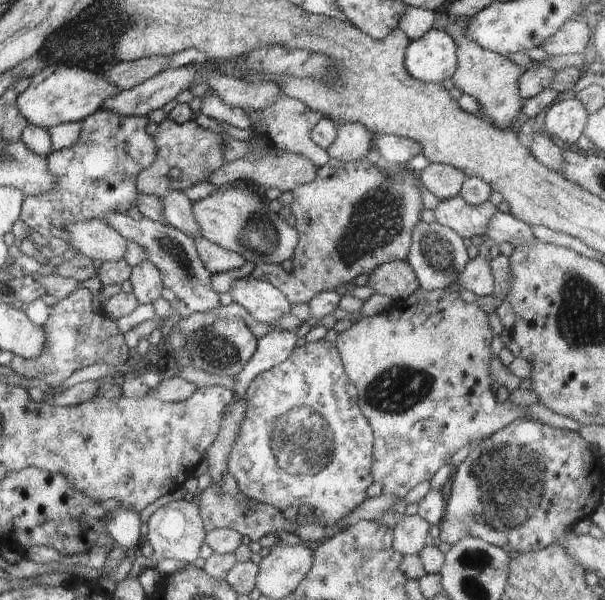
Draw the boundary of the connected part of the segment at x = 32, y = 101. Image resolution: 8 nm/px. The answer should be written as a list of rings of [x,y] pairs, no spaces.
[[[56,64],[43,66],[31,78],[30,86],[17,98],[19,113],[26,117],[30,125],[39,127],[55,127],[56,125],[80,123],[87,116],[98,112],[105,106],[105,102],[119,93],[119,88],[113,85],[106,77],[96,74],[93,71],[72,68],[70,66]]]

